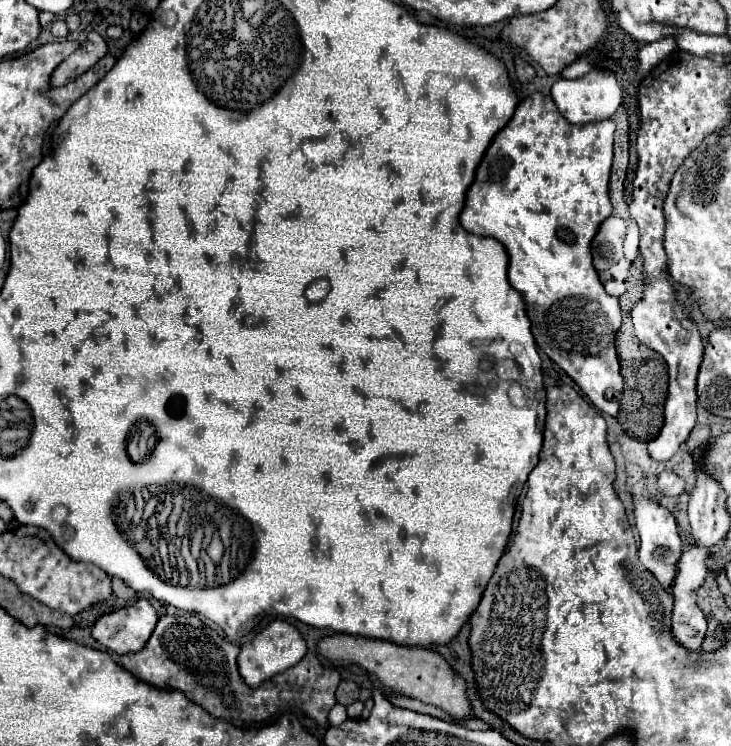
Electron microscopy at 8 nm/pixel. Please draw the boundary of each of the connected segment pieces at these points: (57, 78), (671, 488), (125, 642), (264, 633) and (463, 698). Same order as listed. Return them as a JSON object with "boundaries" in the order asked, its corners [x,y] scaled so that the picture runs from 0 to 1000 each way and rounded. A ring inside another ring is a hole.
{"boundaries":[[[[122,43],[114,62],[78,88],[78,94],[70,102],[70,107],[73,107],[70,113],[86,115],[89,110],[103,107],[114,97],[119,97],[124,88],[130,88],[130,83],[135,83],[144,72],[146,72],[144,51],[138,46],[133,46],[133,43]]],[[[907,630],[899,641],[899,657],[910,665],[929,665],[934,660],[934,643],[918,630]]],[[[193,802],[174,815],[135,828],[127,839],[127,855],[163,879],[171,879],[179,874],[190,874],[201,863],[215,831],[218,826],[204,804]]],[[[376,831],[365,842],[360,842],[346,855],[346,861],[341,861],[330,869],[330,877],[324,882],[327,901],[330,901],[332,912],[341,917],[341,922],[354,922],[354,917],[368,912],[371,906],[390,901],[393,895],[401,895],[417,879],[417,874],[420,874],[420,866],[417,866],[417,858],[412,855],[409,845],[390,831]]],[[[453,850],[436,858],[434,863],[434,877],[447,882],[447,885],[477,885],[497,898],[508,901],[516,906],[516,912],[535,922],[538,928],[576,938],[581,944],[592,944],[603,952],[609,952],[620,965],[639,965],[650,962],[644,941],[639,936],[639,914],[631,909],[631,903],[611,890],[611,885],[581,869],[570,866],[546,866],[540,861],[529,858],[508,858],[508,855],[494,855],[494,853],[477,853],[477,850]]]]}

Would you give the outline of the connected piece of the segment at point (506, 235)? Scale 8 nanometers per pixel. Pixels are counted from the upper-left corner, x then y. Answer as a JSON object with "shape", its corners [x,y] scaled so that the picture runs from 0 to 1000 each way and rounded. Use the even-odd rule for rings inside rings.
{"shape":[[[732,123],[726,129],[721,129],[715,137],[707,139],[705,153],[699,155],[699,161],[691,166],[691,172],[685,172],[674,190],[669,193],[669,198],[663,201],[653,231],[650,231],[650,241],[644,247],[644,252],[639,255],[639,265],[636,265],[636,279],[631,284],[631,303],[644,311],[644,314],[658,314],[658,316],[674,316],[677,322],[683,322],[691,335],[696,338],[696,378],[699,383],[713,391],[718,408],[721,408],[721,424],[726,429],[726,445],[732,450],[735,464],[754,480],[759,483],[787,512],[789,517],[806,531],[806,536],[828,555],[833,558],[844,558],[847,555],[847,534],[852,525],[852,507],[847,501],[847,483],[844,483],[844,472],[841,472],[841,448],[850,437],[850,416],[847,416],[847,399],[839,399],[828,391],[811,354],[808,354],[808,319],[814,316],[819,300],[836,290],[836,271],[833,271],[833,231],[836,231],[836,214],[839,214],[839,180],[841,180],[841,164],[836,158],[806,166],[806,169],[784,169],[776,161],[770,161],[770,155],[762,150],[759,137],[754,134],[751,126],[740,126]]]}

